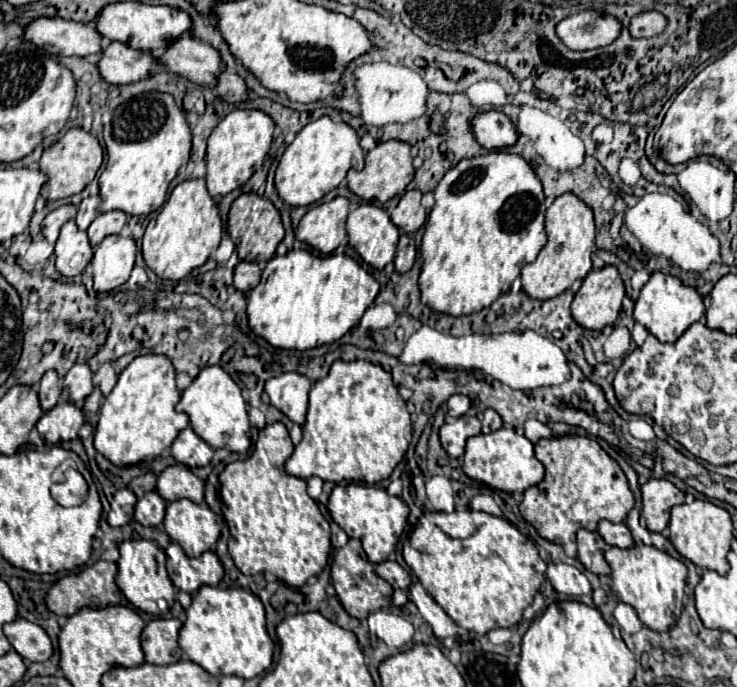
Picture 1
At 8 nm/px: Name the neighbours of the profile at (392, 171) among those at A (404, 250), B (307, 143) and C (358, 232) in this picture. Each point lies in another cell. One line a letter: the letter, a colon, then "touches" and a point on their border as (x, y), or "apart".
A: apart
B: touches (355, 168)
C: touches (373, 202)

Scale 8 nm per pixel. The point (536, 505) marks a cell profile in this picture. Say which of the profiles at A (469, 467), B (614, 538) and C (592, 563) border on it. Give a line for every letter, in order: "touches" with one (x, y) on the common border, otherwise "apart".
A: touches (541, 465)
B: touches (609, 521)
C: touches (585, 529)

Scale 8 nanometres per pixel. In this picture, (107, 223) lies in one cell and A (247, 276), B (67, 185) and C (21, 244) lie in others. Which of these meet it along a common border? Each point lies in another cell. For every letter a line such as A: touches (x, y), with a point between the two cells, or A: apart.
A: apart
B: apart
C: apart

